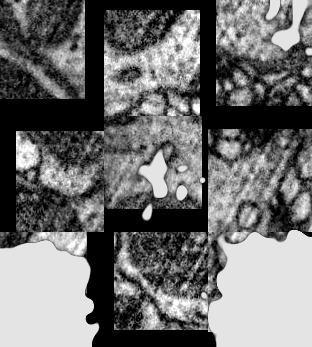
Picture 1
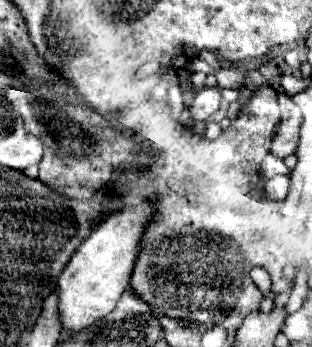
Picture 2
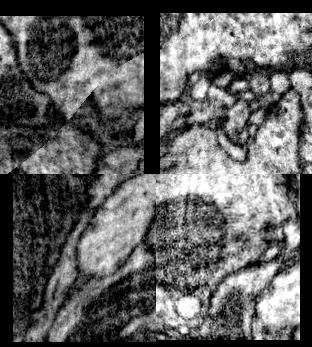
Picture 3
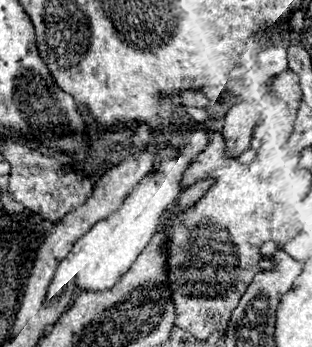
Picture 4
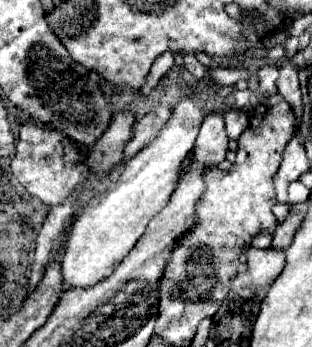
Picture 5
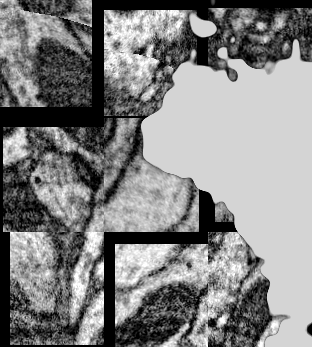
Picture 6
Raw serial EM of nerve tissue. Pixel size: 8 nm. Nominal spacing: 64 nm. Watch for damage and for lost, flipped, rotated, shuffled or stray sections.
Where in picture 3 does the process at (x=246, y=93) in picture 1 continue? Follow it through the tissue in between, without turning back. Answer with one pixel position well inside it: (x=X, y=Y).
(x=235, y=119)

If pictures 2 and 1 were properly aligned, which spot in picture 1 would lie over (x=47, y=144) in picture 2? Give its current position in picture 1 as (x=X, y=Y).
(x=44, y=147)

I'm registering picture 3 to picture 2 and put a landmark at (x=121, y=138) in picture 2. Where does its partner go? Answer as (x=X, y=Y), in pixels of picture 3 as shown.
(x=96, y=135)

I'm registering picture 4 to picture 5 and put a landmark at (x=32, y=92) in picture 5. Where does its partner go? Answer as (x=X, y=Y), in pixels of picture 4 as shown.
(x=20, y=124)

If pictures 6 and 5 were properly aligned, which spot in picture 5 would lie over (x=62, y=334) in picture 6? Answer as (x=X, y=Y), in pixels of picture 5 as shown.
(x=29, y=330)

